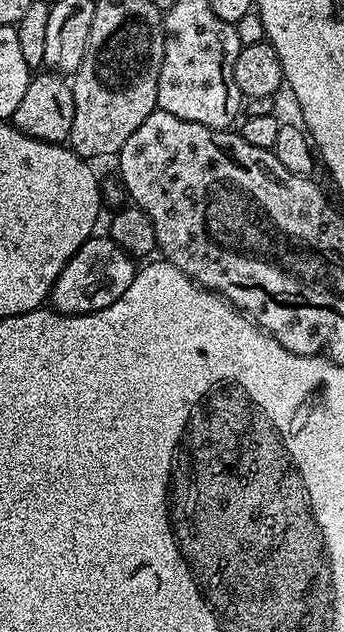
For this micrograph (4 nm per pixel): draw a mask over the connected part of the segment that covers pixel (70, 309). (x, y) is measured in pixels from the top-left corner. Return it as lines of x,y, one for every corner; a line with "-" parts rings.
91,237
82,243
78,251
66,259
63,269
58,273
53,290
49,293
48,302
52,310
60,315
86,315
92,311
111,305
131,285
135,274
135,260
128,255
115,240
108,237

